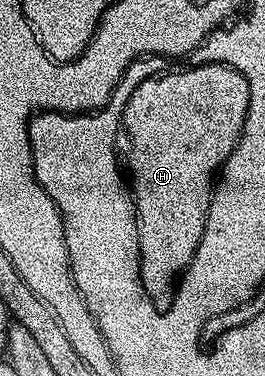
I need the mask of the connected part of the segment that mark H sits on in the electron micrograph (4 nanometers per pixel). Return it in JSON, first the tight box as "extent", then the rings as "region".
{"extent":[123,63,249,311],"region":[[[197,63],[194,69],[181,69],[178,73],[173,74],[168,73],[168,71],[162,72],[154,78],[153,83],[144,83],[137,88],[125,105],[123,133],[124,136],[129,136],[129,165],[127,161],[127,173],[131,178],[131,188],[139,189],[139,195],[133,195],[133,202],[137,205],[137,213],[143,213],[145,225],[147,225],[147,245],[139,245],[139,251],[141,252],[141,282],[145,288],[145,294],[148,295],[149,301],[153,304],[154,310],[168,311],[174,308],[175,302],[178,300],[179,293],[167,293],[167,273],[169,273],[171,265],[175,265],[173,257],[185,257],[185,227],[189,227],[191,233],[193,233],[193,229],[205,227],[207,211],[213,198],[213,186],[219,176],[213,170],[213,165],[222,167],[225,164],[225,160],[231,155],[233,148],[236,147],[239,135],[243,131],[243,123],[245,122],[248,106],[249,88],[247,87],[247,79],[243,75],[239,75],[239,71],[235,71],[230,65],[216,63]]]}

